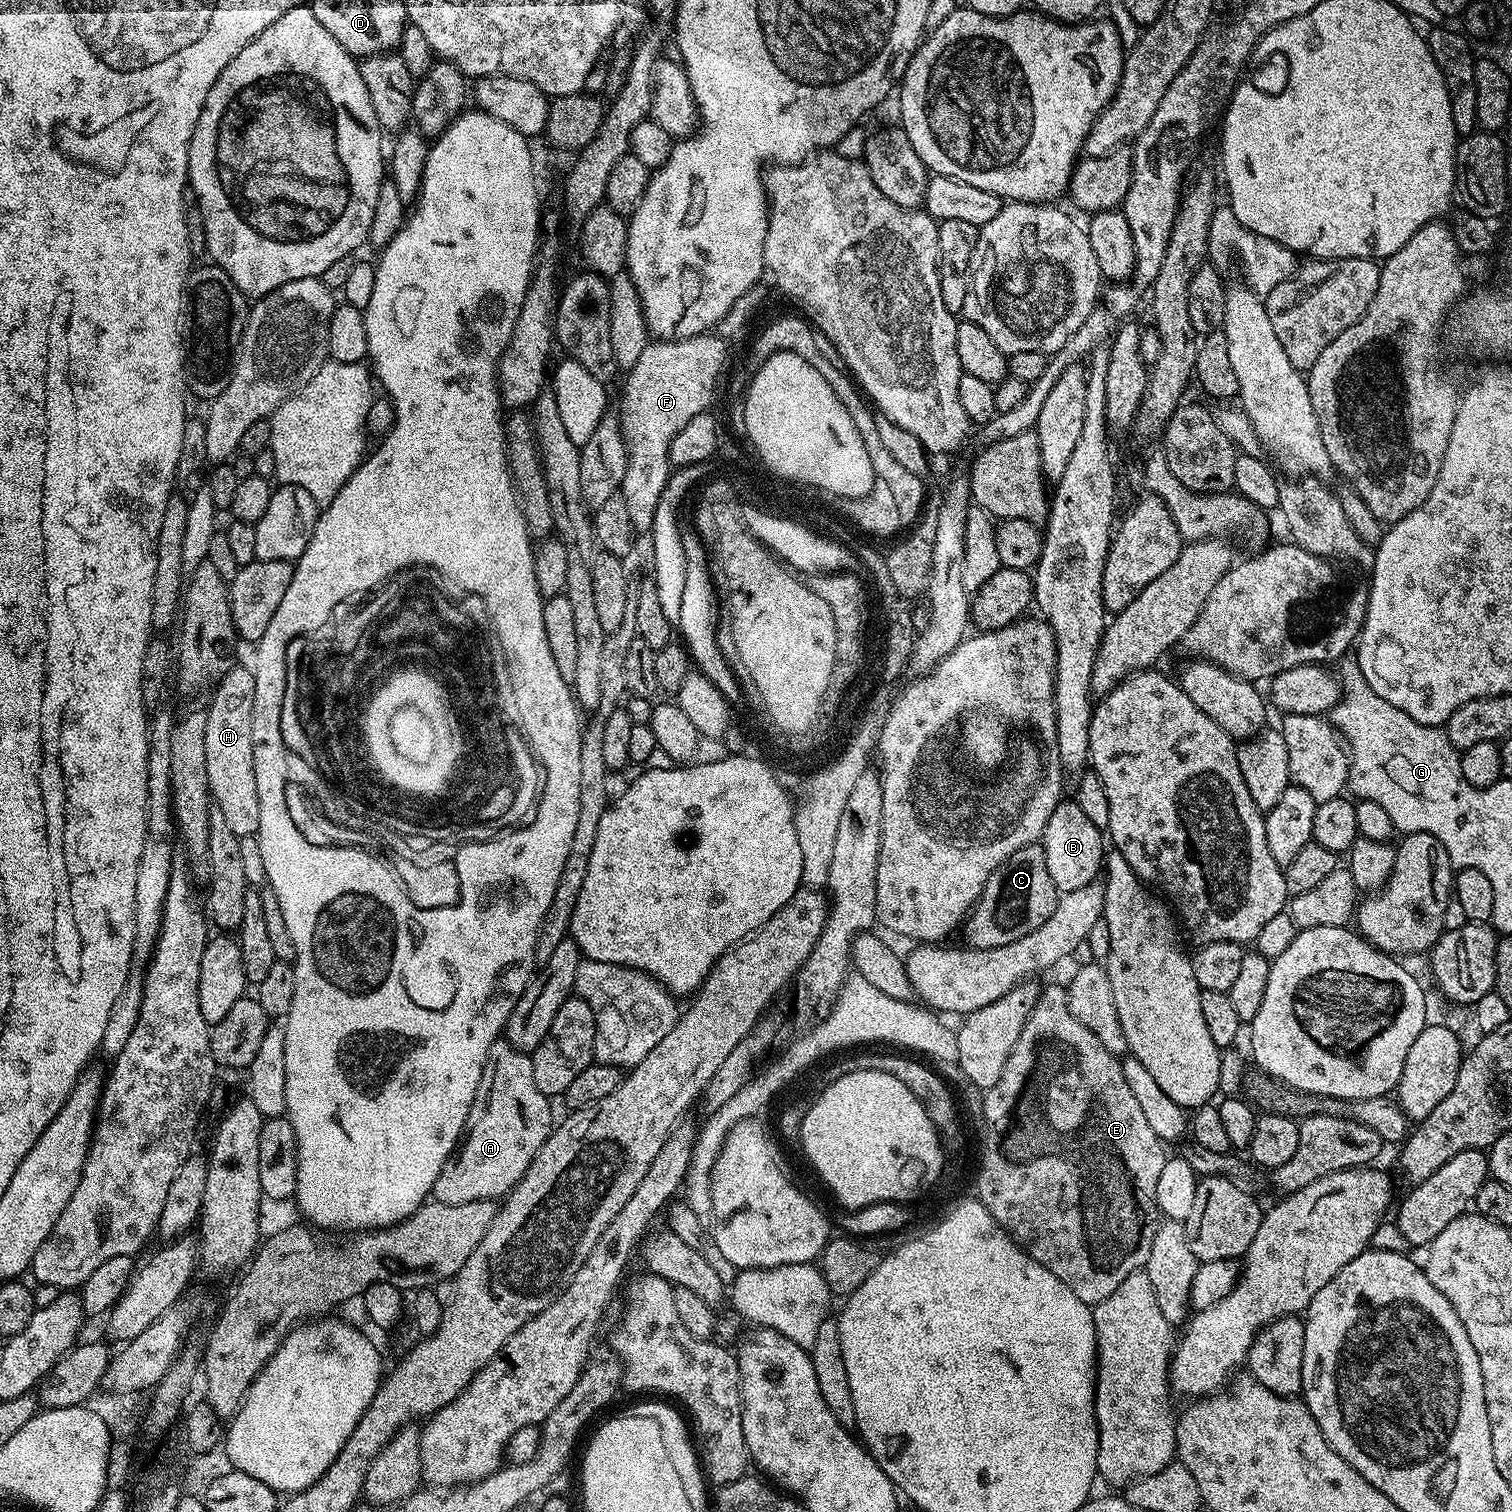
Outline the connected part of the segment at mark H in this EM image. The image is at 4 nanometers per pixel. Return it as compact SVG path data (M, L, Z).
M233 666L227 674L220 678L219 684L215 685L211 693L212 701L206 705L206 778L210 778L210 790L212 791L212 802L215 808L222 810L226 817L226 823L230 825L230 830L239 837L255 836L258 830L258 782L254 782L254 686L256 685L256 673L251 667L240 668Z

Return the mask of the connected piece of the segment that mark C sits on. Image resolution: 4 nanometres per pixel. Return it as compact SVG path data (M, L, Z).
M1037 842L1022 846L1022 850L1014 850L998 870L986 878L986 886L979 900L972 906L970 915L962 925L962 933L970 948L997 948L1010 942L1018 942L1030 934L1030 930L1038 930L1050 914L1054 914L1054 906L1058 893L1054 881L1050 878L1050 870L1046 870L1046 854L1043 843Z

